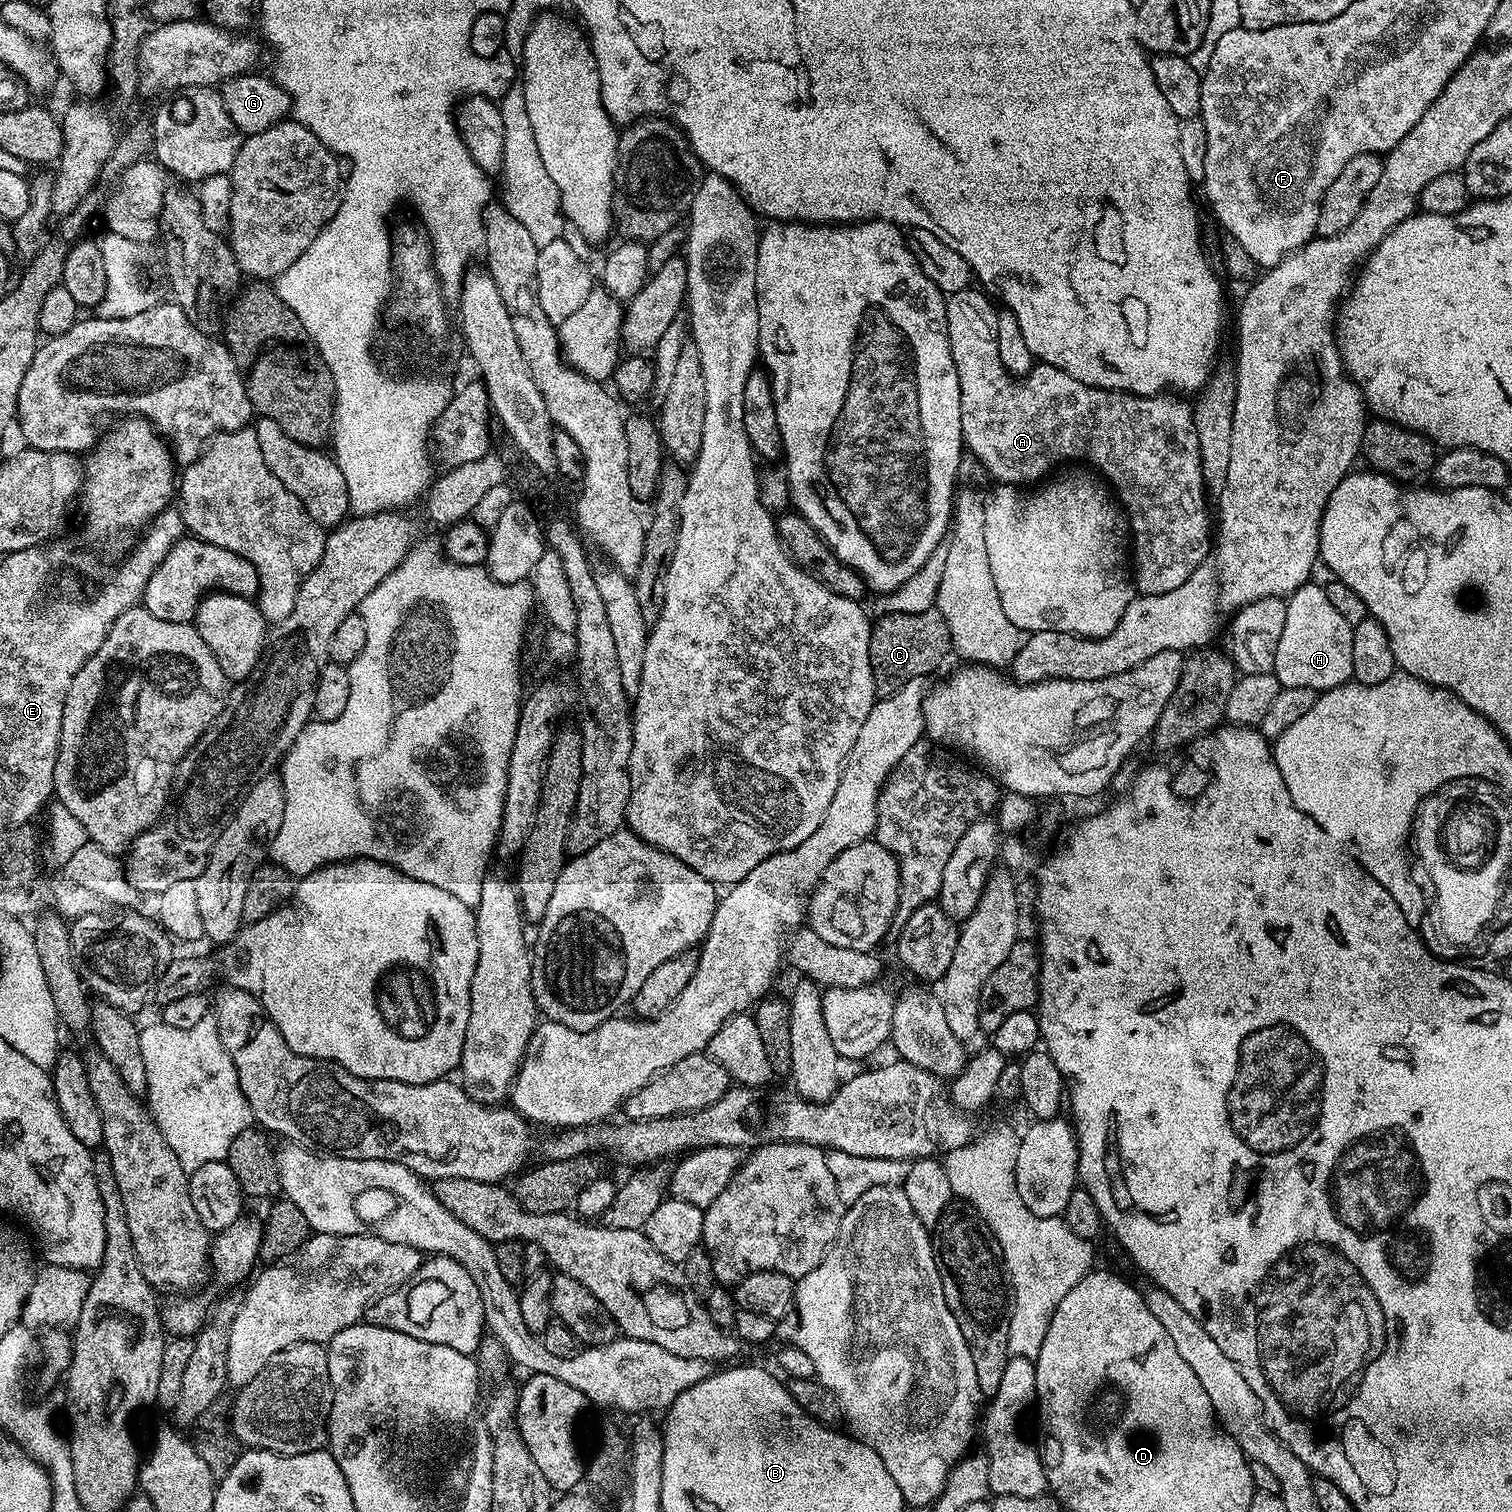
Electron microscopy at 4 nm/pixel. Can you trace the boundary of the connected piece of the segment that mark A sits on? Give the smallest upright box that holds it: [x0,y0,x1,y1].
[946,286,1210,596]

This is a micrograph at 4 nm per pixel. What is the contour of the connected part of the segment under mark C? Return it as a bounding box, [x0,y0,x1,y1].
[870,612,952,698]

